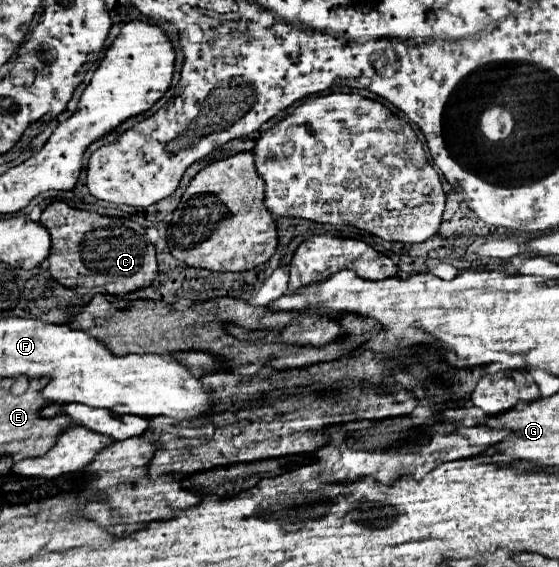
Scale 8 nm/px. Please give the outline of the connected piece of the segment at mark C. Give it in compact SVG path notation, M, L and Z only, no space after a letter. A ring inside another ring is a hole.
M53 201L41 213L39 223L45 225L49 235L51 235L51 253L47 257L49 271L55 277L55 281L59 281L65 287L93 289L93 287L107 285L109 293L125 295L129 291L151 285L155 281L155 277L157 277L155 245L151 241L147 241L145 229L139 223L135 223L133 219L129 219L129 217L105 217L105 215L93 213L93 211L69 207L63 201Z

